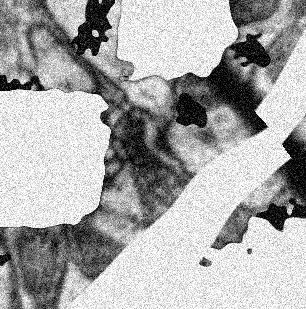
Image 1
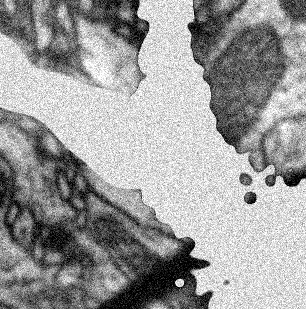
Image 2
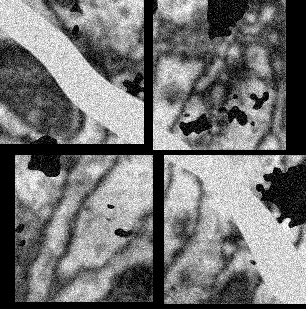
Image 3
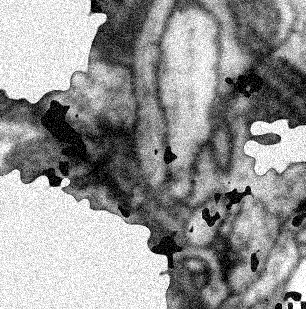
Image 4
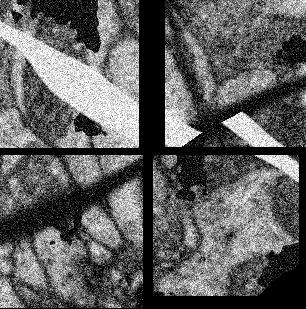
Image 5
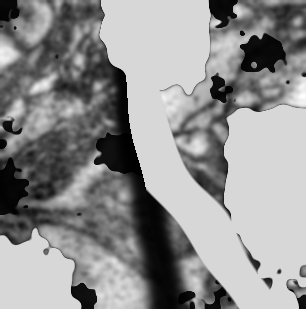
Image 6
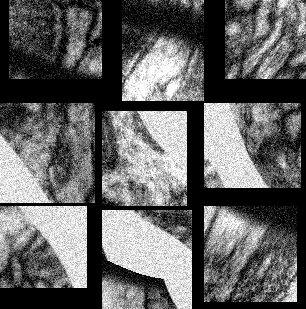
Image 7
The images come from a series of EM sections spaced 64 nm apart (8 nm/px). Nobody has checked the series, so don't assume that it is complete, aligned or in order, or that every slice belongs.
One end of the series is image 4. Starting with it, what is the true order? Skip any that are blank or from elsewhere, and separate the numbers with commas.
4, 5, 3, 7, 2, 6, 1

